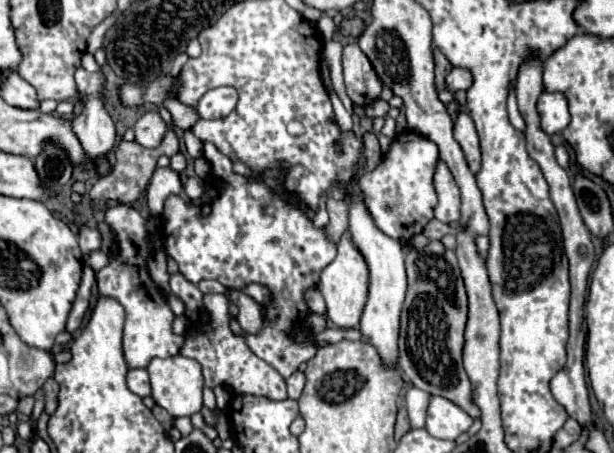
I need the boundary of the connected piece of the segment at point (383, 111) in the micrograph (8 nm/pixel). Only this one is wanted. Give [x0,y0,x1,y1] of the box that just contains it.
[366,100,390,118]

